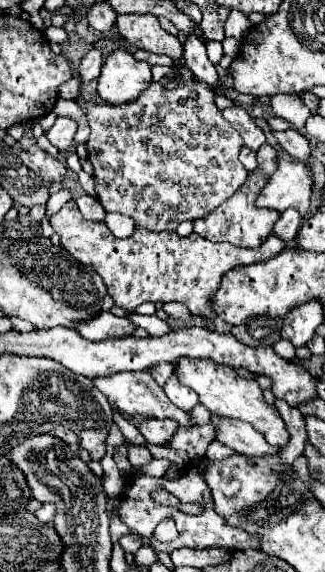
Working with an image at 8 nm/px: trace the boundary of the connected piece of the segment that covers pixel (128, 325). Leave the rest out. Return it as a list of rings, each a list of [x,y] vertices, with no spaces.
[[[102,312],[96,318],[82,322],[76,330],[88,340],[106,340],[106,338],[132,336],[136,326],[128,318],[118,318],[112,312]]]

